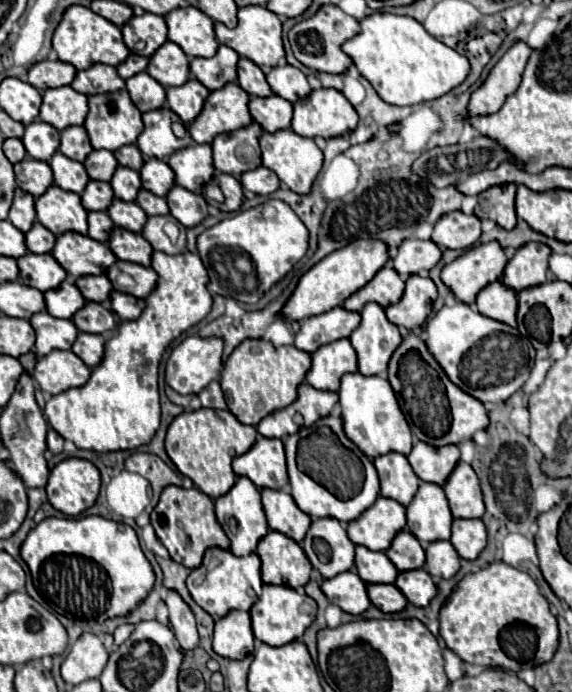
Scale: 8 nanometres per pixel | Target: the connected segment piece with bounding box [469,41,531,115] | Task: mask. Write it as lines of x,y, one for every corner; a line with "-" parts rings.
513,43
491,69
483,85
473,91
469,111
473,111
473,115
489,115
493,111
499,111
505,99
517,89
517,83
521,83
521,71
525,69
529,55
531,47
527,43

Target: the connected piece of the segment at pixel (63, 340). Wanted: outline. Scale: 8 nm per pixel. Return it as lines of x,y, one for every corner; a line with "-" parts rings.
45,311
33,315
31,325
35,329
35,355
41,359
53,349
71,349
73,339
77,339
77,327
69,319
57,319

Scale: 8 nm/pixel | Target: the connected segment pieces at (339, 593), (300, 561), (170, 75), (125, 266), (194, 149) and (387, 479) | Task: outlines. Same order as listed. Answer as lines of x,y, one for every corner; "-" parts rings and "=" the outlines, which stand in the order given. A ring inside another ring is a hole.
343,571
331,579
323,579
321,591
331,603
339,605
343,611
353,615
363,613
371,605
367,585
355,571
=
269,531
257,545
257,555
261,557
261,579
263,583
303,587
311,575
311,563
297,541
291,537
=
165,41
149,57
147,73
163,87
177,87
189,79
189,59
179,45
=
115,261
107,269
107,277
115,291
129,293
139,299
149,295
149,291
153,291
157,283
157,273
151,267
143,267
139,263
129,261
=
191,143
185,149
175,151
167,159
169,167
175,173
175,183
193,191
201,193
201,187
213,177
213,157
211,157
211,145
199,145
=
387,453
375,459
375,467
381,479
381,495
397,499
401,505
409,505
417,493
419,479
413,475
409,461
401,453

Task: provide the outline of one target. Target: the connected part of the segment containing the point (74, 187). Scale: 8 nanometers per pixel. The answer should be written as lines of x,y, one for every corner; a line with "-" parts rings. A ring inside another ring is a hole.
59,151
51,157
49,167
53,169
55,183
65,191
81,193
85,189
85,183
89,183
89,175
87,175
83,163
73,161
73,159
61,155

